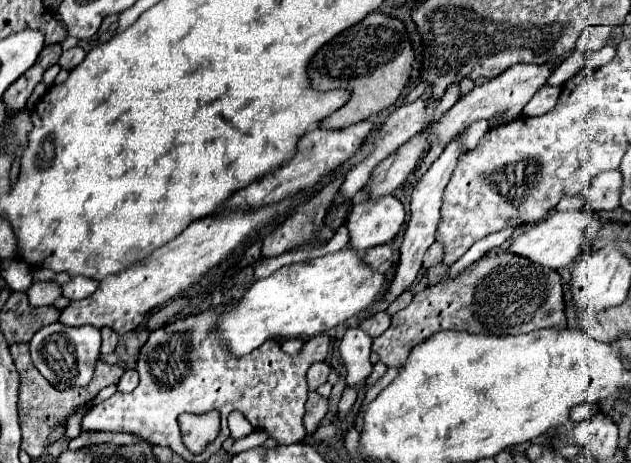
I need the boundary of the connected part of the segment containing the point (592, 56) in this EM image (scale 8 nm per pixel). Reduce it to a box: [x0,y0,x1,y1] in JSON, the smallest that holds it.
[587,45,615,67]

